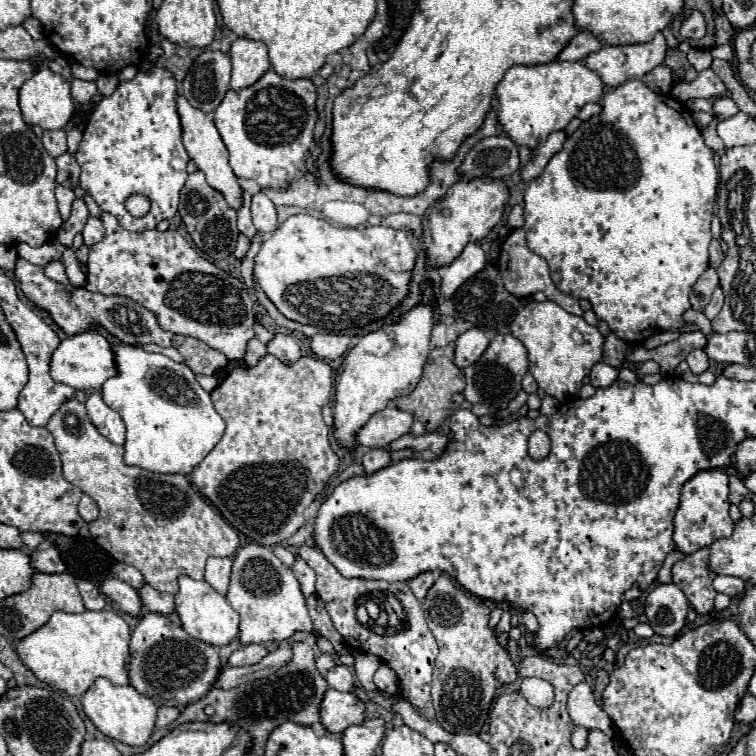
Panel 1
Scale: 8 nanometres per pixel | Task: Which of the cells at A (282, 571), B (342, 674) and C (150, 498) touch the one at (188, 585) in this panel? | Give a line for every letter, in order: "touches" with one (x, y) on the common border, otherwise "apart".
A: touches (237, 614)
B: apart
C: touches (187, 576)

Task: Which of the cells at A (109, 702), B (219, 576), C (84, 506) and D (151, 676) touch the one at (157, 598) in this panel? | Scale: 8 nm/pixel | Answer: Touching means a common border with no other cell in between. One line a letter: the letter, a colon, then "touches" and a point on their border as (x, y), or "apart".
A: apart
B: apart
C: apart
D: touches (157, 613)

